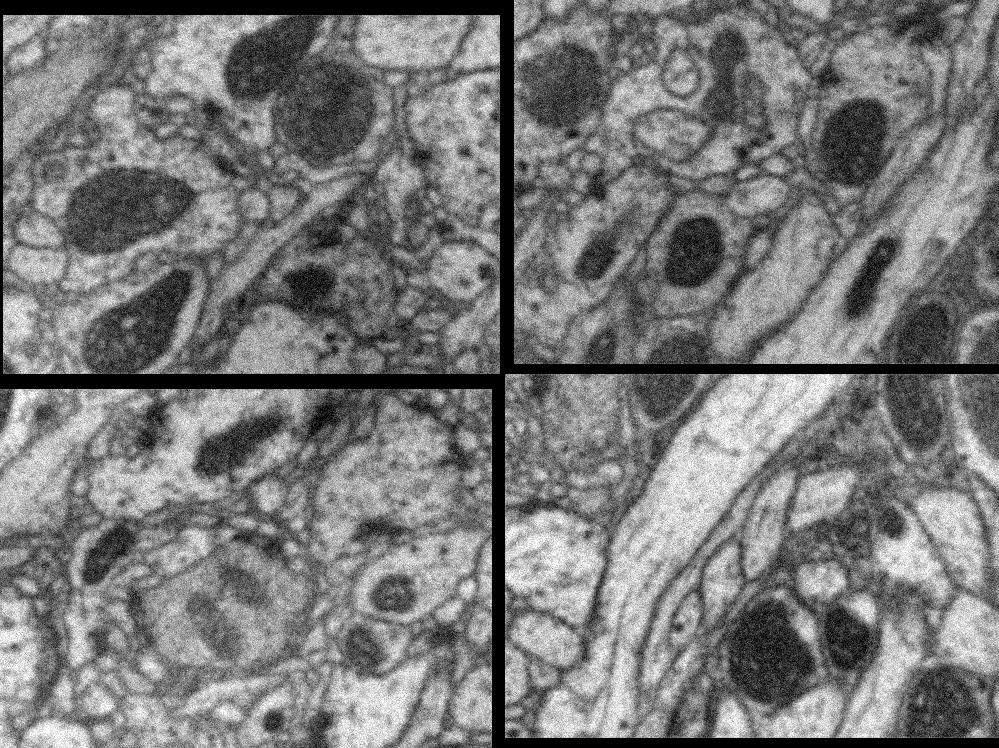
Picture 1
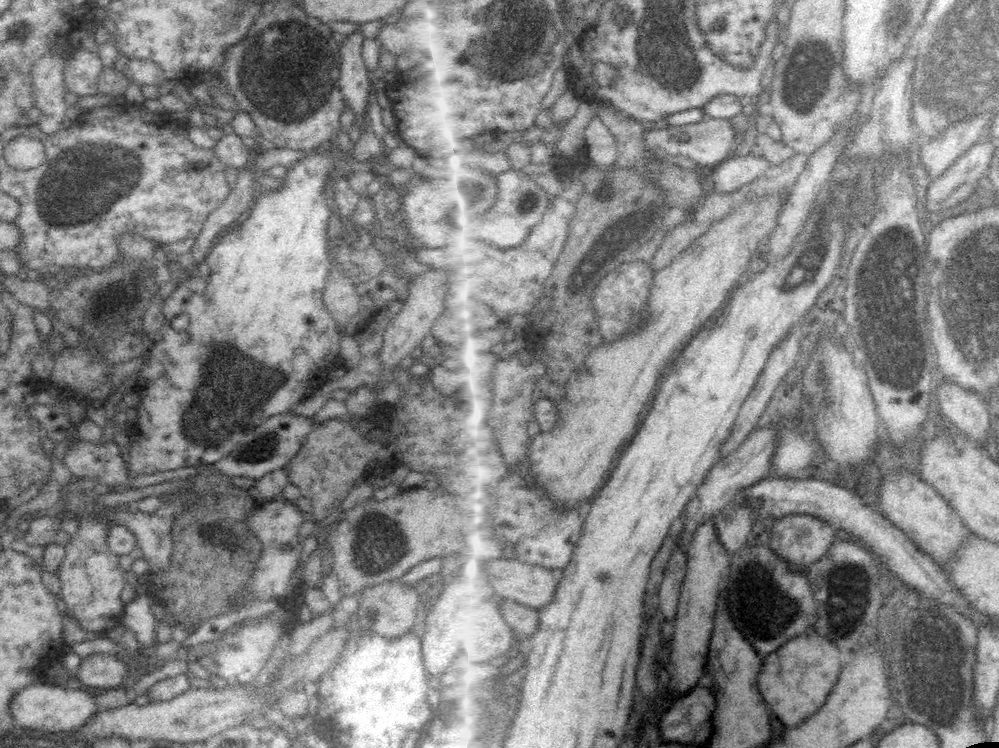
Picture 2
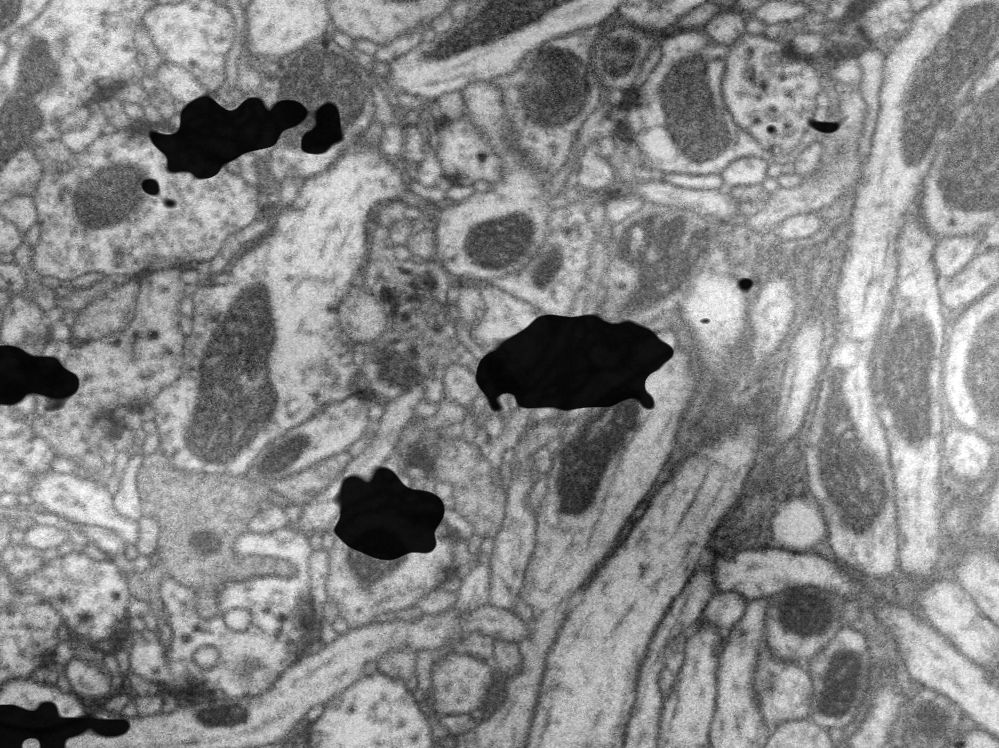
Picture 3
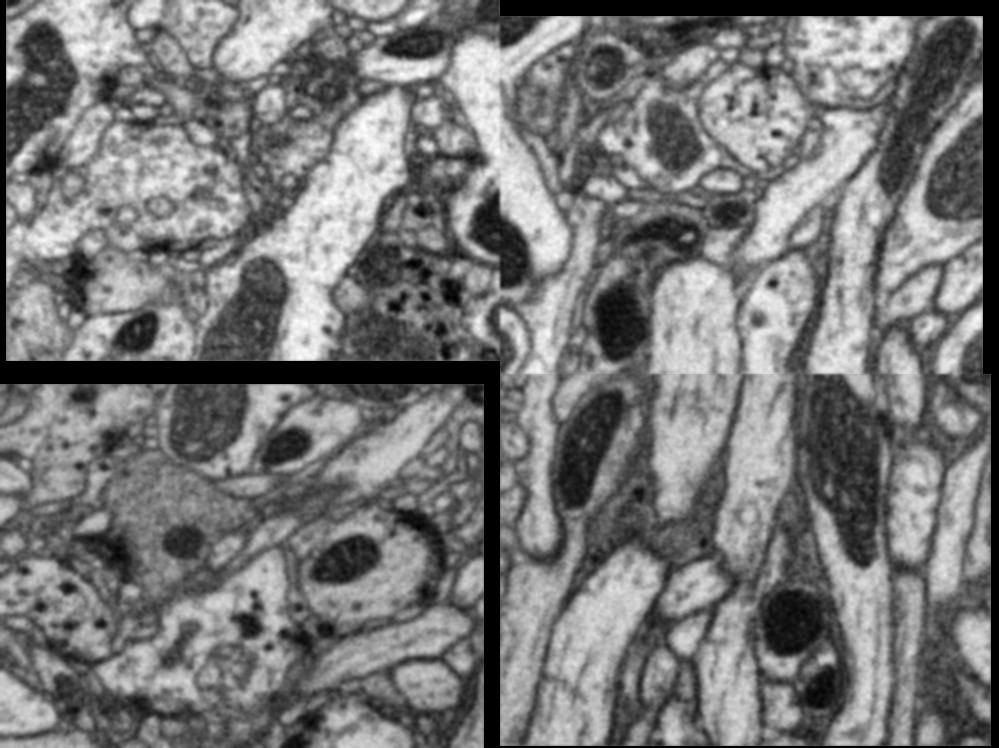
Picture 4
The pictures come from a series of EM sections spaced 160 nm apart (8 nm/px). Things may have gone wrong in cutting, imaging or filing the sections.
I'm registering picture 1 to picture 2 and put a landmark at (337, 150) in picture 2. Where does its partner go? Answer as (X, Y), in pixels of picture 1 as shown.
(369, 191)

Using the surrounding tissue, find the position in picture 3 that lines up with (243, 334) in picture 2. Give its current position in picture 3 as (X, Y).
(262, 355)

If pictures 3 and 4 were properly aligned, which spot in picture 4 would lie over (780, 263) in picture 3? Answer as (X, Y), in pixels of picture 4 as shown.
(764, 279)

